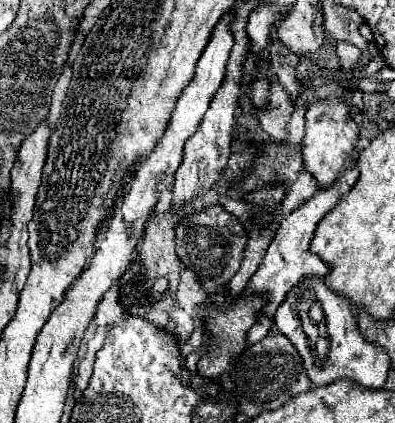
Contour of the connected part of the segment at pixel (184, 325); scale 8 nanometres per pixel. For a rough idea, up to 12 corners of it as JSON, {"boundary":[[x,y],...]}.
{"boundary":[[173,308],[169,318],[177,324],[177,342],[187,342],[195,330],[193,320],[183,308]]}

